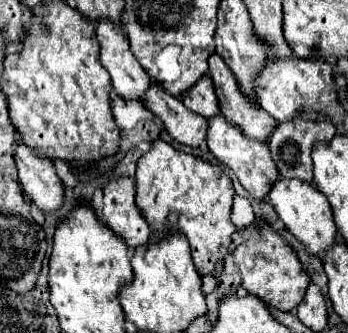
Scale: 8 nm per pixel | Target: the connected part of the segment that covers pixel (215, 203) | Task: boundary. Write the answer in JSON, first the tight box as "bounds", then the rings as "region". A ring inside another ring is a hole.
{"bounds":[135,140,235,274],"region":[[[155,140],[151,150],[145,152],[139,158],[139,162],[137,162],[135,188],[137,188],[137,206],[139,206],[139,210],[147,212],[147,222],[151,222],[153,234],[161,236],[163,226],[167,224],[167,216],[169,214],[179,214],[177,228],[187,236],[187,240],[191,244],[191,256],[193,256],[193,262],[197,266],[197,272],[199,274],[215,272],[215,264],[223,260],[223,254],[219,252],[219,246],[221,244],[229,246],[231,244],[231,236],[235,232],[235,226],[229,220],[233,194],[235,194],[231,178],[217,164],[211,164],[211,162],[207,162],[203,158],[179,152],[171,144],[167,144],[165,140]]]}

